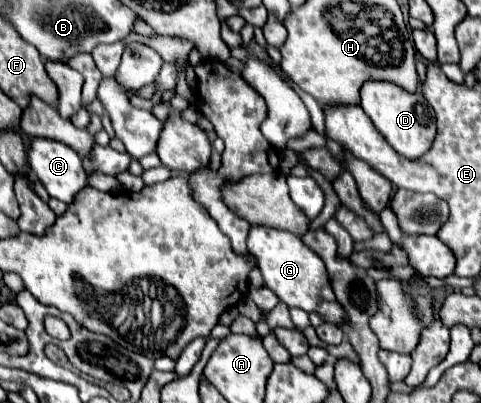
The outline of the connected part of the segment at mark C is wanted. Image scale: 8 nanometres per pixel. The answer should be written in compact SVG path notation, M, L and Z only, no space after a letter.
M28 138L26 152L28 152L30 170L38 176L38 180L44 184L44 188L48 190L48 194L52 198L70 204L74 194L86 186L86 174L82 168L82 158L78 156L76 150L72 150L64 142L50 140L50 138Z

